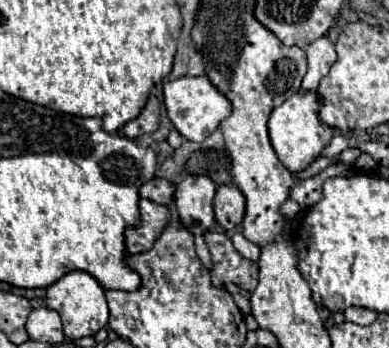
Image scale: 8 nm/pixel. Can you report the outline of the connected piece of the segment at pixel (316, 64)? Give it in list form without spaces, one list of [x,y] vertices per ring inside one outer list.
[[[322,36],[322,38],[314,40],[306,48],[306,56],[308,56],[308,72],[302,78],[300,92],[314,90],[320,84],[320,78],[326,76],[328,70],[330,70],[330,66],[336,62],[336,48],[328,40],[328,36]]]

